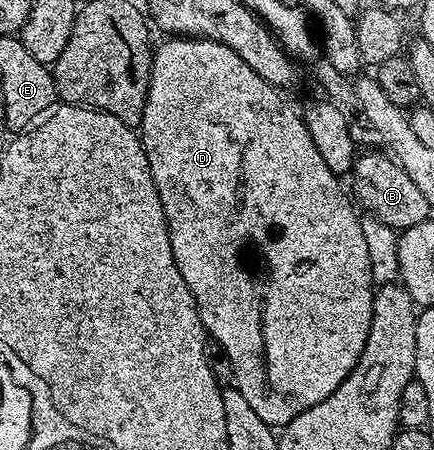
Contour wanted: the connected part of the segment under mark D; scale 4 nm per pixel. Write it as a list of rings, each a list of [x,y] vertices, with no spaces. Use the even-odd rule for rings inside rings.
[[[169,37],[164,41],[166,43],[161,48],[158,46],[153,52],[153,71],[149,75],[147,101],[145,102],[145,112],[141,118],[139,138],[147,153],[147,165],[151,165],[151,177],[155,181],[155,189],[159,193],[161,204],[163,205],[163,213],[165,214],[167,229],[171,237],[171,253],[175,257],[175,265],[179,269],[179,273],[183,273],[183,281],[187,281],[187,289],[191,289],[191,293],[195,297],[197,312],[201,318],[202,325],[205,326],[206,332],[208,332],[212,339],[219,341],[219,345],[223,345],[223,349],[227,349],[227,357],[231,357],[233,383],[236,389],[243,395],[244,400],[251,405],[251,408],[255,409],[255,414],[260,420],[264,421],[272,429],[280,429],[286,427],[295,417],[299,417],[299,413],[303,413],[307,409],[319,405],[319,401],[331,397],[331,393],[335,393],[335,389],[339,389],[339,385],[343,385],[343,381],[351,373],[351,369],[355,369],[355,365],[367,345],[367,333],[371,329],[371,321],[373,320],[375,284],[372,279],[371,260],[367,253],[366,238],[363,237],[363,229],[361,228],[362,216],[360,214],[357,215],[358,208],[355,206],[354,200],[347,194],[347,191],[347,196],[345,196],[345,191],[341,188],[342,180],[327,167],[326,162],[323,161],[322,154],[316,149],[315,141],[312,140],[302,112],[300,110],[297,112],[281,96],[284,94],[278,88],[272,87],[267,81],[258,79],[255,69],[251,69],[251,65],[247,65],[247,61],[243,61],[243,57],[239,57],[239,53],[235,53],[235,49],[227,49],[227,45],[216,43],[210,39]]]

